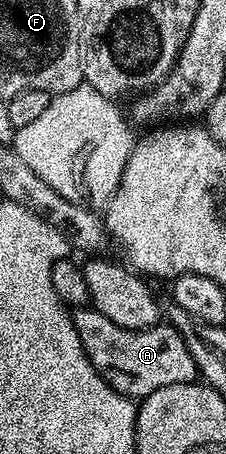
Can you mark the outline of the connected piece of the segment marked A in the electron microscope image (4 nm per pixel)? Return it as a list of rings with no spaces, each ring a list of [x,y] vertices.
[[[91,306],[78,308],[72,313],[73,325],[79,334],[79,342],[83,342],[83,350],[95,366],[97,373],[104,378],[116,392],[130,398],[143,398],[147,394],[155,394],[163,386],[176,384],[192,384],[198,379],[199,373],[195,366],[195,358],[191,358],[191,350],[187,350],[187,342],[168,322],[158,322],[151,328],[127,330],[123,326],[115,326],[111,318],[103,318]]]

